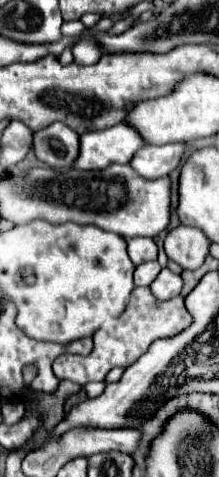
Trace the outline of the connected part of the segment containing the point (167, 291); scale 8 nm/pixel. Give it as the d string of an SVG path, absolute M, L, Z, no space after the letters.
M161 269L157 279L151 283L151 291L157 299L171 299L177 297L183 289L183 277L173 273L171 269Z

